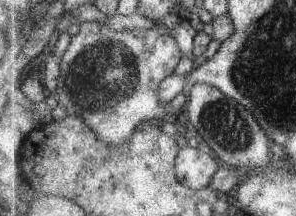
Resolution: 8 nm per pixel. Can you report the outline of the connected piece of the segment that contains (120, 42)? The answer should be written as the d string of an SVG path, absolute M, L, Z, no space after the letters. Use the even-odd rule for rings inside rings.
M84 22L80 30L73 35L63 53L57 88L53 93L58 103L65 107L70 116L82 118L103 142L113 146L124 145L134 135L134 130L144 122L172 120L178 110L170 104L163 104L158 95L160 83L176 71L176 65L182 61L183 51L170 31L163 26L149 29L113 30L99 22Z

